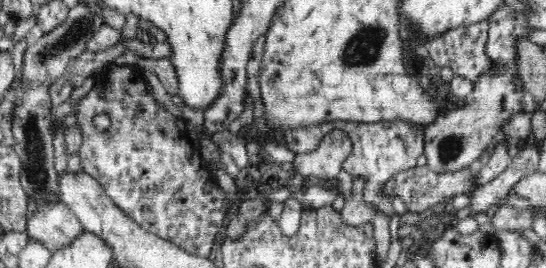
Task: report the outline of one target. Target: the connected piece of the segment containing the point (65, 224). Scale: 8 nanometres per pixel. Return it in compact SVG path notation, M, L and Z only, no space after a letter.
M64 202L33 210L25 230L29 237L41 241L51 252L64 249L84 231L80 220Z

